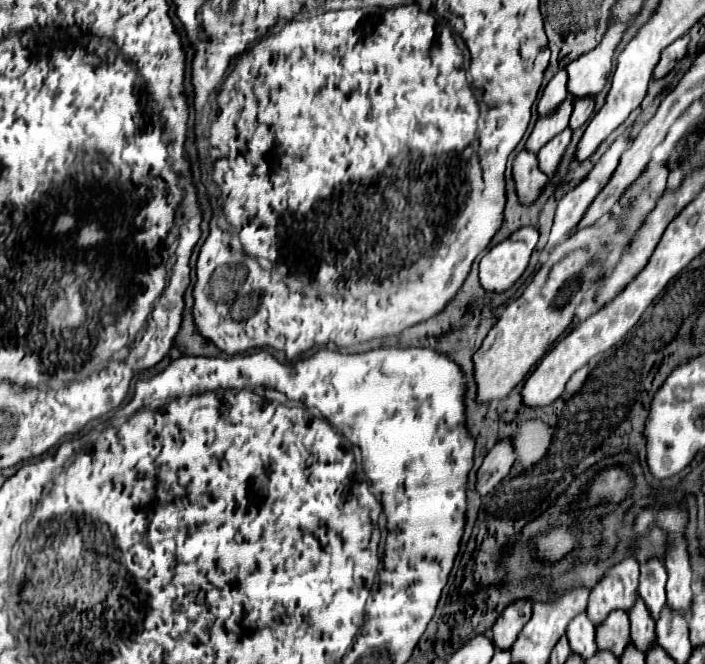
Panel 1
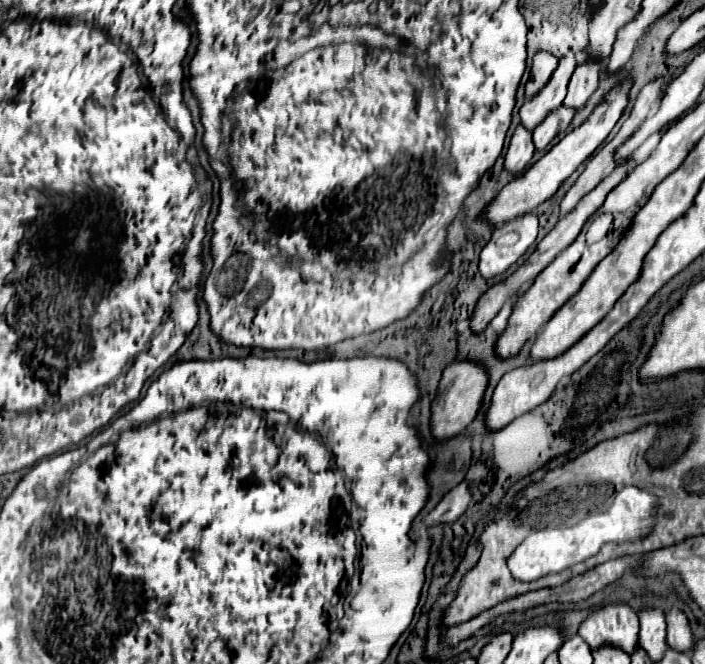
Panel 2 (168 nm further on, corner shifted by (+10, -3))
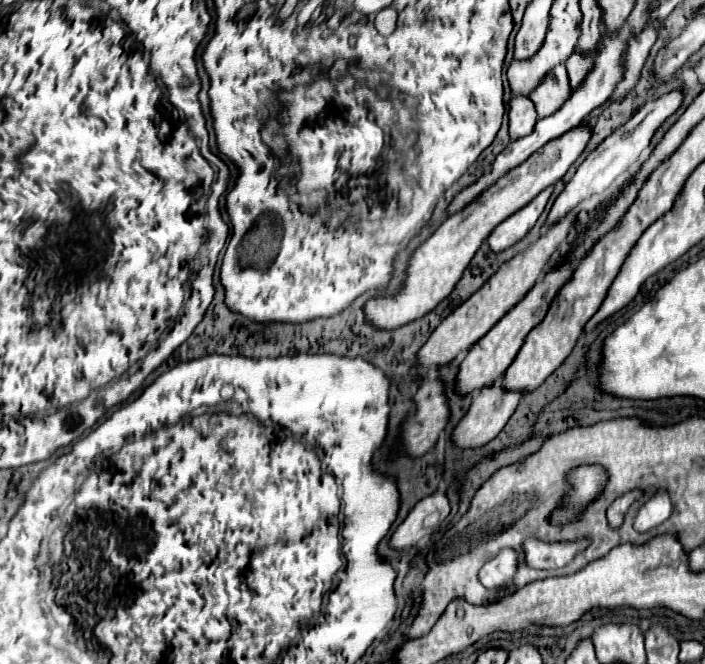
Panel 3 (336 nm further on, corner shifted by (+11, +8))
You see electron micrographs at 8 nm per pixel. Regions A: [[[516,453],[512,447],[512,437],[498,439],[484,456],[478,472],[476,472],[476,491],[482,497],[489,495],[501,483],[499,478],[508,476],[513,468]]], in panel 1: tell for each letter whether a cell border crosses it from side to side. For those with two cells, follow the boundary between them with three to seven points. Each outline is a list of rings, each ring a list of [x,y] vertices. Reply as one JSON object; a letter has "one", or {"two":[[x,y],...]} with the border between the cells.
{"A":"one"}

